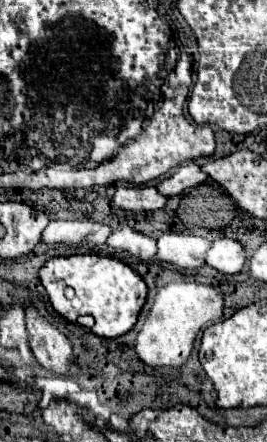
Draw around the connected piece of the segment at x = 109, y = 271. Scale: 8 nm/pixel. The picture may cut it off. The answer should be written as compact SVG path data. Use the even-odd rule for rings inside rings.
M96 253L52 257L40 269L40 279L50 297L52 307L64 319L76 323L76 317L92 315L96 319L92 333L100 337L110 337L110 339L128 333L136 325L148 295L148 287L136 269L128 267L120 259L102 257ZM68 289L72 289L72 297L66 295Z

